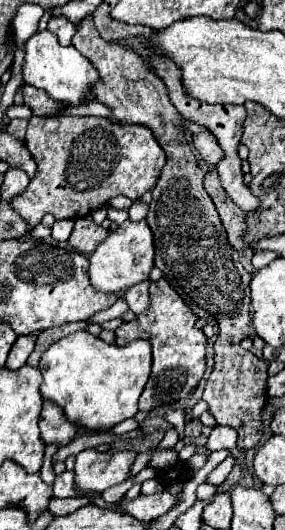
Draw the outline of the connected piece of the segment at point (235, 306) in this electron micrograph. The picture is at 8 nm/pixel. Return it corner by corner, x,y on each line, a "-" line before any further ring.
91,16
77,26
73,46
97,68
101,82
95,86
95,94
97,100
111,110
115,122
147,126
167,154
167,164
151,190
153,202
149,204
147,214
147,224
155,234
155,266
165,274
173,290
183,300
189,296
191,302
199,304
217,320
219,336
215,340
215,366
205,384
203,400
209,404
209,412
217,424
237,430
237,448
255,448
263,436
261,408
267,402
269,362
241,346
241,340
249,336
251,328
251,276
239,264
239,254
229,244
227,232
217,216
217,208
205,192
203,170
197,166
193,148
185,140
183,118
175,112
165,82
149,72
137,52
121,44
105,42

